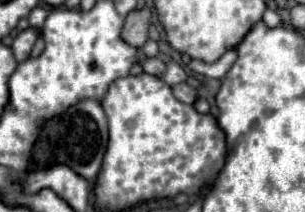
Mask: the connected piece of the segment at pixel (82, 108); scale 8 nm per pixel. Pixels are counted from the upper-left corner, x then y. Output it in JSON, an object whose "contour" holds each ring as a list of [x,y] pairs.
{"contour":[[[83,99],[71,105],[61,115],[55,115],[39,123],[37,141],[33,143],[31,149],[29,171],[45,169],[51,165],[67,165],[83,179],[93,181],[101,169],[105,149],[107,149],[107,117],[103,113],[103,107],[95,99]]]}

